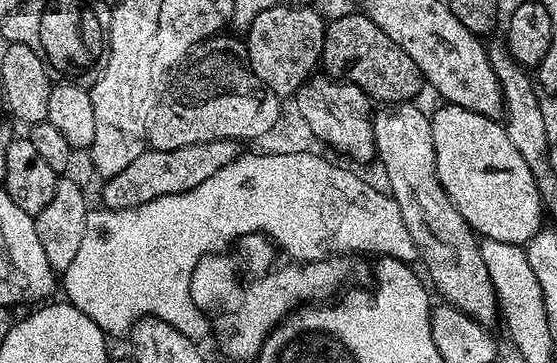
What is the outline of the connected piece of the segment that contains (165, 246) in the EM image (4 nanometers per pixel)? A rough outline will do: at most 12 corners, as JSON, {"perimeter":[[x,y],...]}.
{"perimeter":[[314,151],[88,211],[70,272],[151,272],[199,342],[202,256],[262,232],[296,262],[414,265],[394,198]]}

